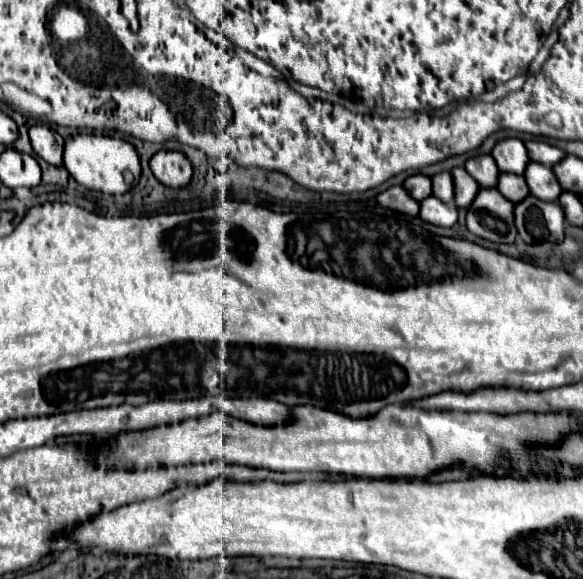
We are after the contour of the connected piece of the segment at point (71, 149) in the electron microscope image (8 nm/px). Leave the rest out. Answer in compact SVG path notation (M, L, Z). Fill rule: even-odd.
M75 135L65 141L65 151L63 151L63 163L65 169L71 173L71 177L93 191L109 193L109 195L123 195L131 189L133 183L139 181L141 175L141 165L139 165L139 155L133 145L121 139L113 137L103 137L103 135ZM125 173L131 173L131 181L125 179Z

